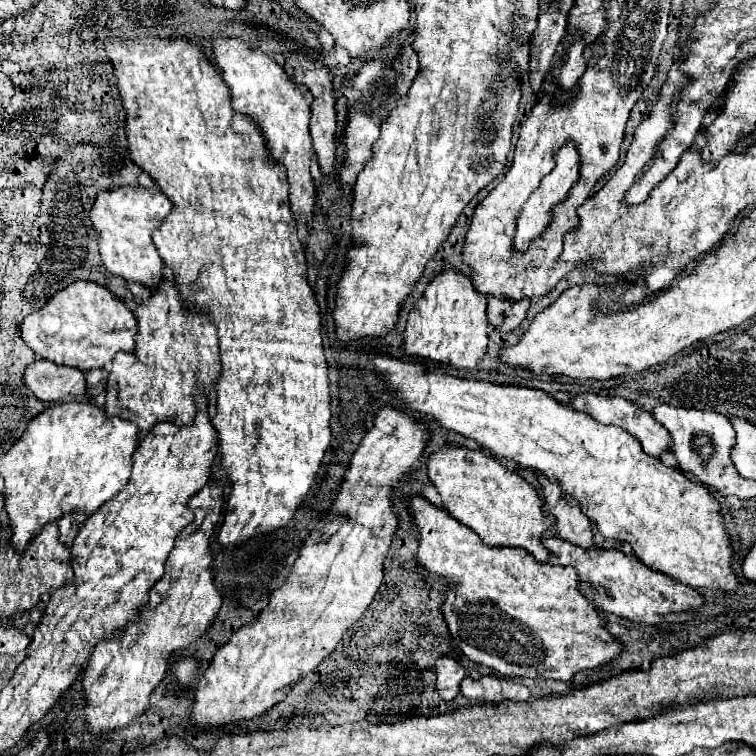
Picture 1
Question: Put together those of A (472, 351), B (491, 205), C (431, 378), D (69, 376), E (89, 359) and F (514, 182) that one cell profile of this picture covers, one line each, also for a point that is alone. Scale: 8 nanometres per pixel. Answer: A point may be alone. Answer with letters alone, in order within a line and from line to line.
A
B F
C
D
E

